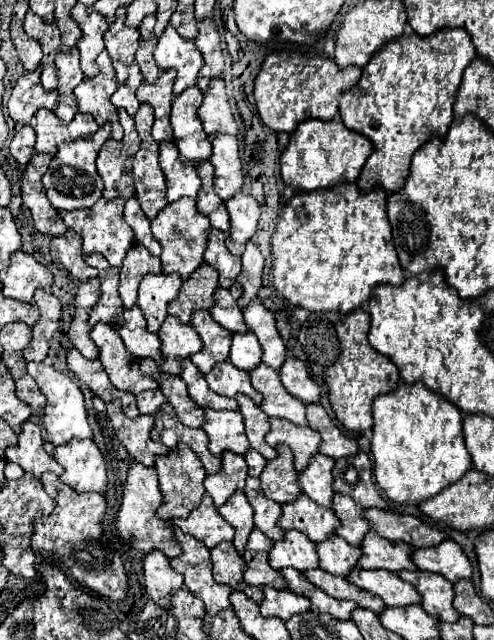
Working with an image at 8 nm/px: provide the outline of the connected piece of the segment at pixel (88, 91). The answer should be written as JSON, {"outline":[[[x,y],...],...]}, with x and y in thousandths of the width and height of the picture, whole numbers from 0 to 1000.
{"outline":[[[209,78],[196,88],[196,103],[200,103],[200,116],[184,125],[168,125],[152,138],[152,150],[160,156],[160,175],[184,178],[200,197],[209,197],[213,191],[225,191],[229,197],[225,216],[245,219],[249,200],[237,188],[237,169],[225,163],[225,150],[237,138],[237,122],[217,78]]]}

